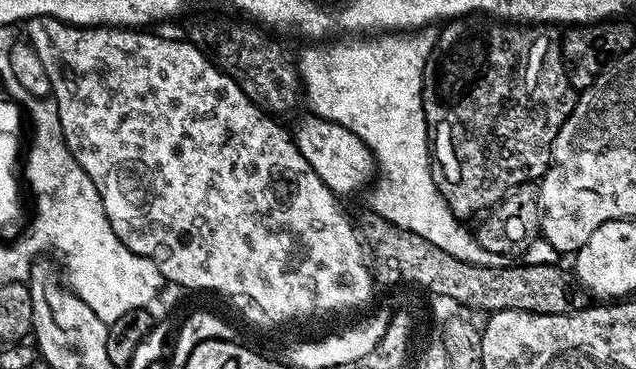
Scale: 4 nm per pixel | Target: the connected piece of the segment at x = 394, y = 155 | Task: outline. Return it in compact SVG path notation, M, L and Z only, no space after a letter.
M426 27L416 31L385 31L380 35L361 35L349 40L353 41L334 40L332 43L310 44L313 46L303 50L301 58L296 58L303 97L306 102L309 100L308 108L320 117L349 128L359 139L365 141L373 153L379 176L371 185L372 212L407 231L415 231L415 235L423 235L427 243L435 243L435 247L460 256L459 245L465 239L465 229L461 226L464 224L453 214L447 199L443 199L443 195L437 190L431 164L431 134L425 126L425 112L421 106L421 77L425 73L425 64L433 45L437 42L437 33Z

